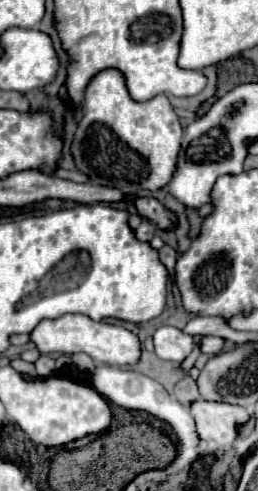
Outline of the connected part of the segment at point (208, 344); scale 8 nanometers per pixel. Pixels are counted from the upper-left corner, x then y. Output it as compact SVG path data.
M204 337L204 341L202 341L202 353L218 355L218 353L224 351L224 345L226 345L226 339L222 339L222 337Z

